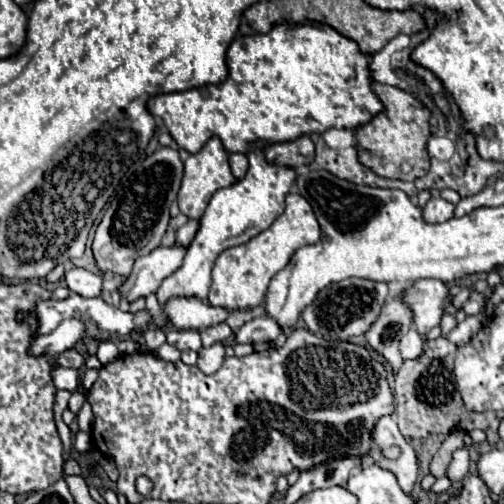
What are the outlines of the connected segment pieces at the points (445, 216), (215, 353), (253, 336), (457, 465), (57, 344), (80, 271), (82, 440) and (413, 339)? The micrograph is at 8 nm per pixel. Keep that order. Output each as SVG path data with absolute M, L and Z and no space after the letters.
M434 194L428 204L424 206L424 220L430 222L430 224L436 224L436 222L446 222L454 216L454 204L450 204L448 200L440 198L438 194Z
M214 344L208 348L200 348L198 350L198 368L204 374L214 374L224 362L224 346L222 344Z
M268 316L264 318L254 318L246 322L240 330L234 332L236 344L256 344L256 342L274 342L280 334L280 326L270 320Z
M466 434L466 438L464 438L464 442L466 442L466 446L462 448L462 450L456 450L454 452L454 460L452 460L452 464L450 464L450 468L448 468L448 478L452 480L452 486L454 486L454 494L458 494L460 492L460 482L462 482L462 478L468 474L468 446L472 444L472 440L470 440L470 436Z
M66 320L54 332L32 338L28 354L30 356L62 354L62 352L74 348L74 344L82 338L84 338L84 324L80 320Z
M72 268L70 272L66 272L66 284L72 292L84 298L94 298L102 292L102 276L92 274L84 268Z
M79 431L75 435L74 449L79 453L87 452L90 449L91 435L89 433Z
M410 330L402 340L400 340L400 352L402 358L418 358L422 354L422 338L416 334L416 330Z

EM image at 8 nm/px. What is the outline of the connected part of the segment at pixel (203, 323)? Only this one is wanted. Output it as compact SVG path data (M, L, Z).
M170 298L164 306L164 314L176 330L202 330L220 324L228 318L226 308L204 304L200 298Z

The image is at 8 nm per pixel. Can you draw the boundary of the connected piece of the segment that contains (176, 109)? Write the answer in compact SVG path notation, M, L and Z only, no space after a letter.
M284 22L276 24L268 34L236 38L226 54L228 78L224 82L206 84L184 92L158 94L148 100L150 114L162 118L176 144L190 154L198 152L210 136L218 136L228 152L246 154L254 148L296 140L300 134L322 134L328 128L354 130L370 122L378 112L382 112L380 100L370 90L370 56L362 54L354 40L338 34L334 28L310 23L292 26Z

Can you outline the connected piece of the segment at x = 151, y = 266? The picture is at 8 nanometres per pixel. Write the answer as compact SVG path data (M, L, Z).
M172 244L172 246L158 246L150 254L138 258L128 280L120 286L122 296L132 302L140 296L156 294L162 280L176 272L182 266L182 256L186 256L186 246Z

